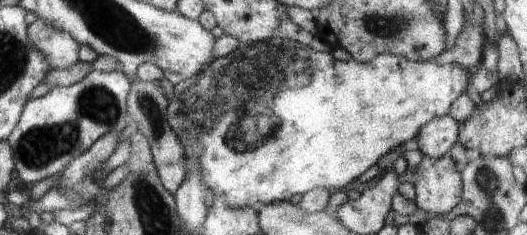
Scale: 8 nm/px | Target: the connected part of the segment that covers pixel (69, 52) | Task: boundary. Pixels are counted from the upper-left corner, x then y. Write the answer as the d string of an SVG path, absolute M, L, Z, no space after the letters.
M36 20L27 26L28 40L34 44L34 50L38 50L43 58L48 60L50 69L72 68L79 62L80 45L68 32L56 30L44 20Z

